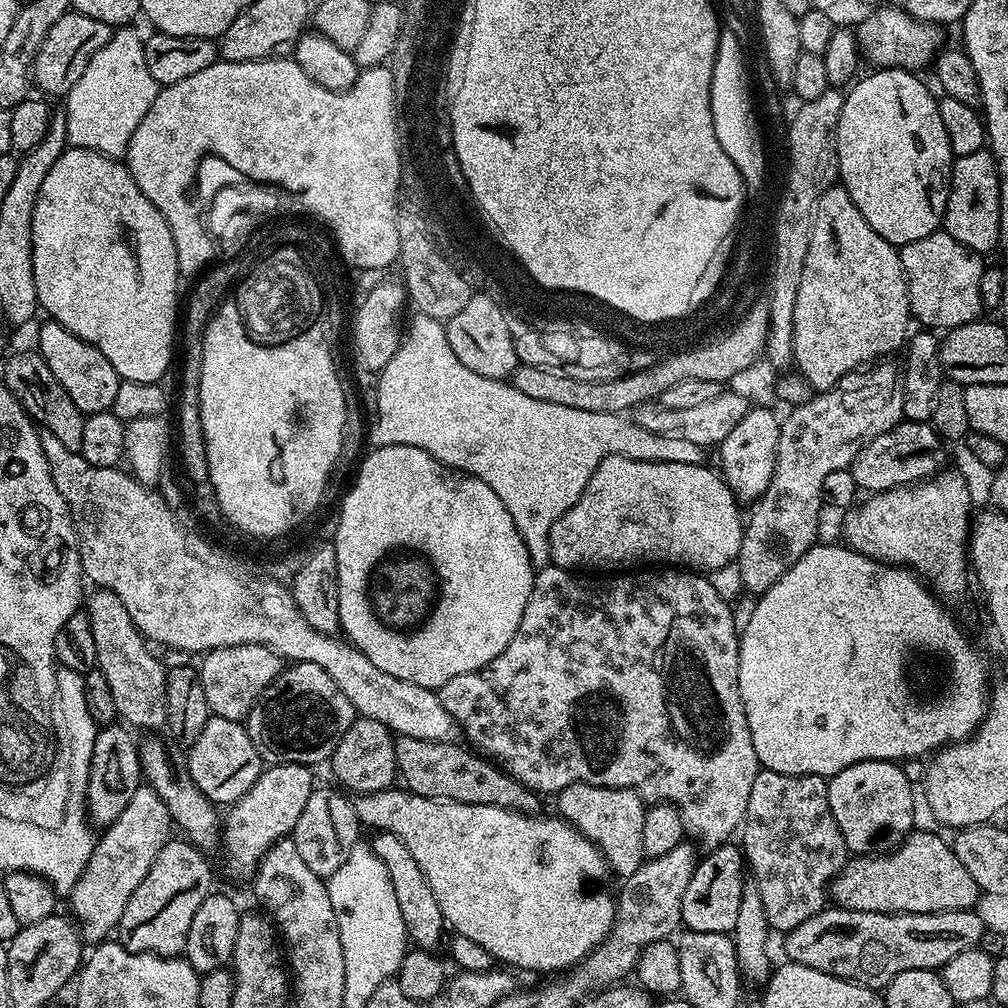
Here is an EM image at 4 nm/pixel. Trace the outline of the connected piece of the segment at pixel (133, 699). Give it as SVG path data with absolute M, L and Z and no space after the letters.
M96 588L87 593L86 611L90 618L90 631L94 633L96 668L106 678L110 694L114 694L117 717L133 729L163 729L168 719L168 672L160 665L159 658L151 652L153 649L138 626L134 626L126 606L122 606L122 598L105 588Z

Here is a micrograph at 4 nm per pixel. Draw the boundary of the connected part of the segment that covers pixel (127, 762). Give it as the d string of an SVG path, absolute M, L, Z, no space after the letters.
M120 722L105 724L97 731L86 793L88 819L93 825L107 826L115 822L118 814L122 814L122 810L126 810L126 802L130 802L130 798L134 798L134 790L138 790L142 786L140 749L137 737L134 738L131 734L133 735Z

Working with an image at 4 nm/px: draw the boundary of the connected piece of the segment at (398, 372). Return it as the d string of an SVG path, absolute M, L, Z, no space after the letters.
M419 314L413 315L413 317L413 320L411 317L410 323L403 333L400 349L396 351L394 358L390 358L390 362L386 362L384 369L378 373L377 380L380 381L376 384L376 425L373 428L371 425L370 428L371 443L376 446L385 444L418 446L422 450L426 450L426 454L430 454L438 462L442 462L447 468L457 468L459 472L468 472L472 476L478 477L482 482L486 482L486 486L490 486L490 490L494 490L494 494L498 494L498 498L502 498L502 506L506 506L506 510L510 510L510 518L514 518L514 526L530 554L533 565L544 566L549 563L550 530L554 526L554 522L558 518L562 518L562 514L566 514L566 510L570 510L570 506L574 506L574 502L578 502L578 498L582 498L594 470L598 470L598 466L608 456L629 456L642 462L705 463L705 449L699 448L694 442L689 442L683 438L666 438L663 434L650 434L650 430L642 430L642 426L638 426L635 420L627 415L619 412L574 410L574 406L558 406L555 402L538 402L538 398L529 398L510 382L486 378L482 374L474 374L474 370L462 366L462 362L458 362L458 356L454 354L454 350L450 350L446 338L446 327L441 321Z

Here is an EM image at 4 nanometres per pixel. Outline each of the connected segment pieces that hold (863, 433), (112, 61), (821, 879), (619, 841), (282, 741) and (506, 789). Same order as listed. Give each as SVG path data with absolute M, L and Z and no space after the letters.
M884 362L879 366L881 368L873 367L872 380L876 384L864 384L861 388L856 388L853 392L847 392L844 386L837 387L830 392L816 392L810 398L810 402L806 402L802 406L792 408L789 411L789 416L783 417L780 425L780 437L778 438L777 446L777 462L774 466L773 477L770 478L769 485L766 490L761 494L760 498L751 505L752 513L747 513L746 523L744 525L744 534L742 540L742 546L739 548L739 554L736 559L736 563L742 573L742 582L747 593L754 593L754 596L763 595L763 593L770 588L796 562L802 558L803 554L806 554L809 549L817 543L818 537L816 536L820 532L820 508L824 504L824 495L822 494L822 482L826 482L826 477L830 474L834 474L834 470L842 470L848 468L851 465L852 460L856 457L867 444L874 438L878 438L878 434L886 434L886 430L890 430L896 424L900 423L904 419L904 378L902 375L902 368L899 363L888 364L892 362Z
M120 26L112 37L90 58L82 78L74 82L62 111L66 116L66 134L73 148L85 148L100 152L103 156L120 158L127 153L128 143L138 130L138 122L146 118L146 110L154 106L158 85L146 70L143 35L135 32L135 27Z
M760 771L750 789L743 832L746 868L751 883L762 894L769 929L787 934L826 907L832 879L848 863L850 853L830 810L825 777Z
M573 780L570 786L555 793L555 811L560 819L581 832L604 855L609 869L620 878L634 874L646 859L642 850L642 818L646 801L633 788L590 786Z
M292 662L258 697L246 717L246 727L254 750L265 765L306 764L317 766L329 759L342 742L342 734L358 719L350 698L338 690L334 678L314 666L314 662Z
M399 736L395 739L395 760L405 789L422 797L466 802L467 805L502 806L515 812L537 815L541 797L519 783L493 761L458 746L453 741L424 740Z

